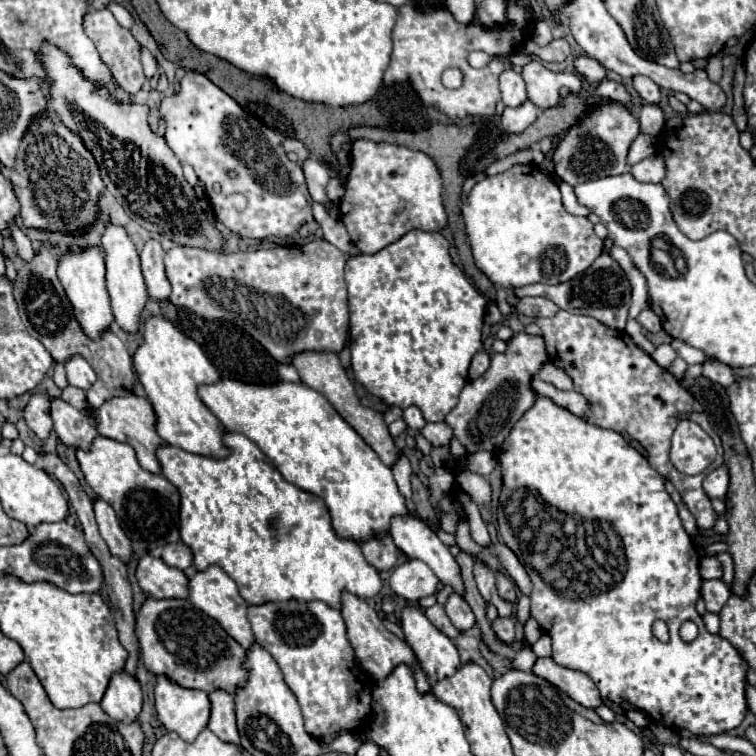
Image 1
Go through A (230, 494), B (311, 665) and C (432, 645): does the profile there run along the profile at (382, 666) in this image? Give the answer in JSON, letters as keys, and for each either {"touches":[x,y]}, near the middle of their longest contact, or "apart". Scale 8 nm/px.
{"A":{"touches":[351,594]},"B":{"touches":[353,649]},"C":{"touches":[410,648]}}

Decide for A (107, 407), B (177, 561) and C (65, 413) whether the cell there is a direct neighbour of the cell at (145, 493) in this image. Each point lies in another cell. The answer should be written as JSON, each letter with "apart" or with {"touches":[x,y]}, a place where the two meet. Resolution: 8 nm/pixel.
{"A":{"touches":[133,450]},"B":{"touches":[172,542]},"C":{"touches":[88,446]}}

